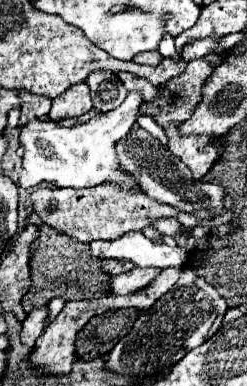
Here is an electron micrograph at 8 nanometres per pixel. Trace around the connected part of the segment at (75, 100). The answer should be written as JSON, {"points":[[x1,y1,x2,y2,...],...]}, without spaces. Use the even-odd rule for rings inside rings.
{"points":[[85,82,67,88,61,96,53,98,53,106,49,112,49,118,53,122,65,120,65,118,79,118,91,110,91,98,89,98,89,86]]}

